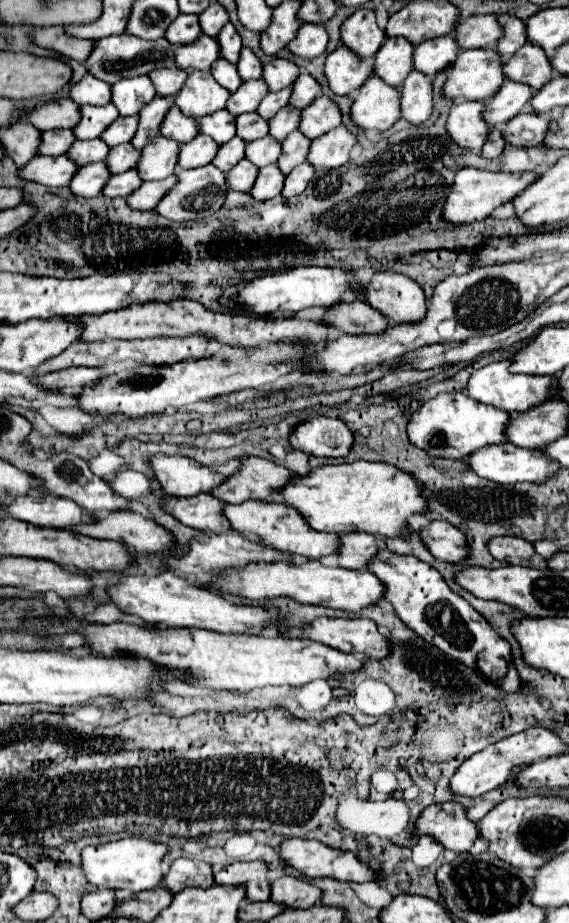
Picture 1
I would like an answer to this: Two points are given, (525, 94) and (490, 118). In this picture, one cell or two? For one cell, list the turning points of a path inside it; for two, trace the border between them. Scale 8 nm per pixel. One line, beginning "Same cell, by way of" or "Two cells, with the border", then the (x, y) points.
Same cell, by way of (504, 112)

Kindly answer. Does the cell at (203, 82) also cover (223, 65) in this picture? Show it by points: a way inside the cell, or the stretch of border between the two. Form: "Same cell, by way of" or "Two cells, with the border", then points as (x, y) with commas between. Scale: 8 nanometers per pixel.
Two cells, with the border (210, 71), (211, 76), (213, 76), (213, 78), (223, 88), (226, 88), (230, 93)

